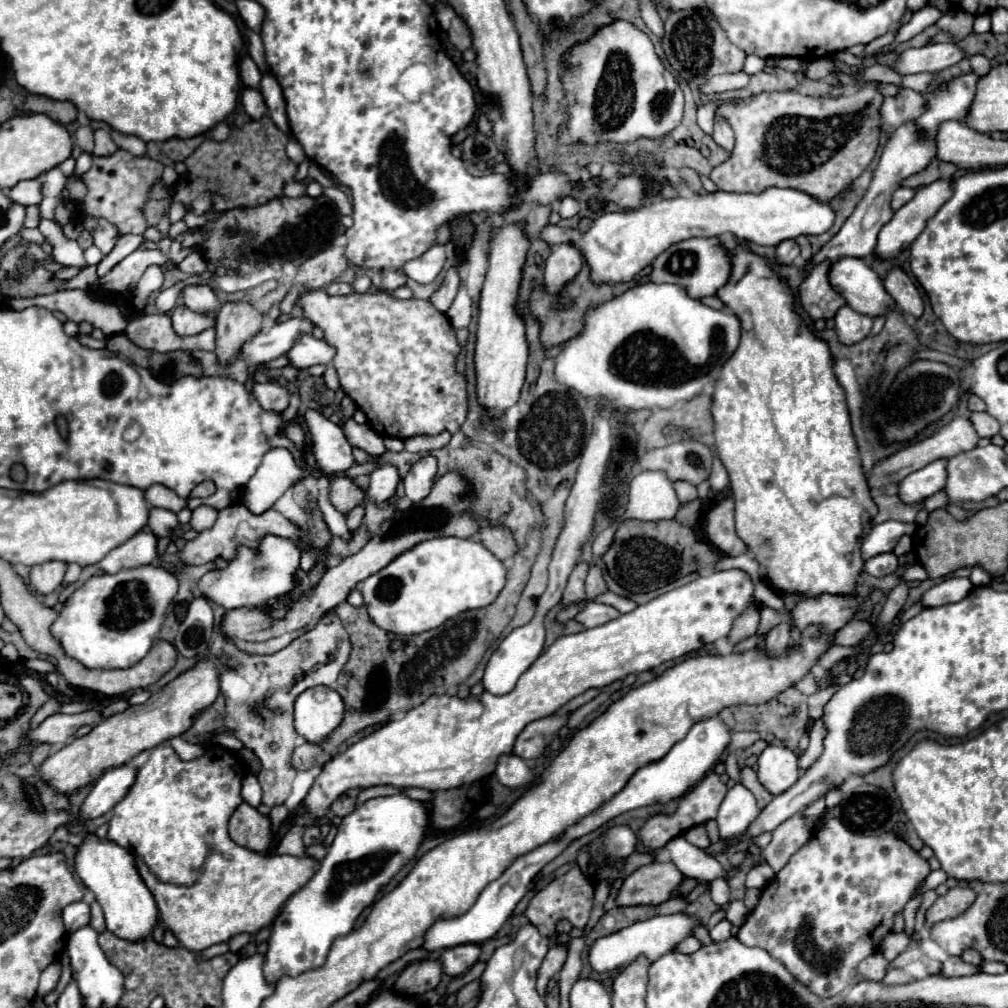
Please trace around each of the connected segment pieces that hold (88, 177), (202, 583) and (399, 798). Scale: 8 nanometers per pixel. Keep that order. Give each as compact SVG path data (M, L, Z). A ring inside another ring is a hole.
M117 150L111 156L93 156L93 166L81 180L87 186L85 198L79 202L83 218L105 218L117 226L119 234L139 234L143 236L149 228L145 220L145 204L149 200L149 190L161 182L163 164L149 156L133 156L127 150Z
M265 536L261 540L261 546L259 546L257 552L253 552L249 548L239 548L237 558L229 562L227 570L207 572L199 580L199 590L201 590L203 596L207 596L209 600L221 604L223 608L271 604L273 606L273 614L275 616L283 616L285 614L285 600L283 600L283 596L287 596L287 592L293 588L293 576L295 576L297 570L299 570L299 548L295 548L295 544L291 544L291 540L283 540L279 536Z
M403 794L367 800L345 816L317 874L285 902L273 922L263 964L265 980L275 984L285 974L297 976L319 968L331 942L353 930L359 914L373 904L379 888L415 856L427 826L425 806Z

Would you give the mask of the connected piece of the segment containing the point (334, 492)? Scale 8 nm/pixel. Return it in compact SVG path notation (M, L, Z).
M331 478L329 500L341 514L363 504L363 496L365 492L351 478Z

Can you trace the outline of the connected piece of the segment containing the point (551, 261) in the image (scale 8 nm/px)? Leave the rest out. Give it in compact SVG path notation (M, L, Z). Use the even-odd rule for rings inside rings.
M559 244L545 262L545 290L557 296L583 268L583 256L573 244Z

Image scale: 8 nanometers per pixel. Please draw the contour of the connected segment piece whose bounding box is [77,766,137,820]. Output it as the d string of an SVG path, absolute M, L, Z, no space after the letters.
M119 766L119 768L111 768L107 770L91 788L89 796L85 798L77 820L91 820L97 816L103 816L105 812L109 812L131 788L131 784L135 782L137 770L129 768L129 766Z

